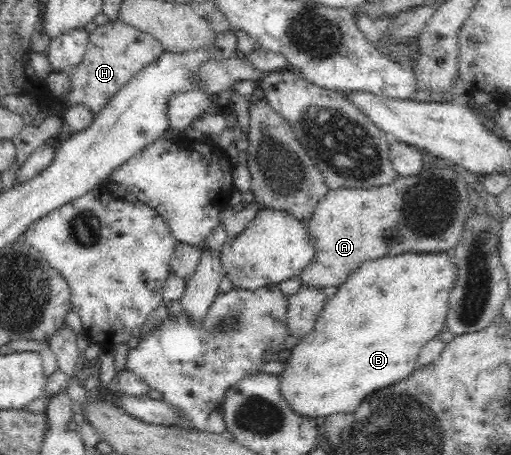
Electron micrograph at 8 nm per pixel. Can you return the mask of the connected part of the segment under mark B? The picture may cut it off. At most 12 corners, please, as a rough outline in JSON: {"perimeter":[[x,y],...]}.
{"perimeter":[[447,253],[363,262],[280,373],[305,417],[353,413],[441,333]]}

